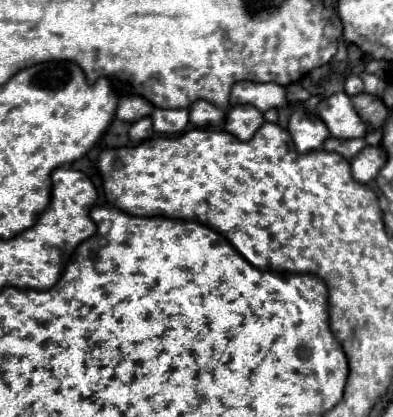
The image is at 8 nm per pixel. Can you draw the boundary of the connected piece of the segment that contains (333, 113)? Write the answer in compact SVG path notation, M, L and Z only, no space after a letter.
M344 92L320 102L318 116L324 120L334 138L364 138L368 132L368 124L356 114Z

